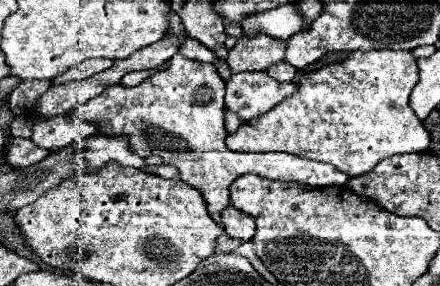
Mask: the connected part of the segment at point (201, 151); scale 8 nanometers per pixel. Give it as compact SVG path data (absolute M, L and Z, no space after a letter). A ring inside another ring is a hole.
M176 53L166 69L152 73L140 85L128 89L114 85L104 89L98 97L76 107L72 111L76 117L92 121L104 135L126 135L130 147L136 155L158 155L164 165L174 165L180 173L180 181L198 189L206 201L208 215L220 223L220 213L230 205L228 187L234 179L244 173L256 173L272 181L296 181L310 187L342 187L348 181L348 175L342 175L336 167L320 161L310 161L306 157L286 155L286 153L236 153L226 147L226 129L224 129L224 81L218 75L216 67L210 63L198 63Z

